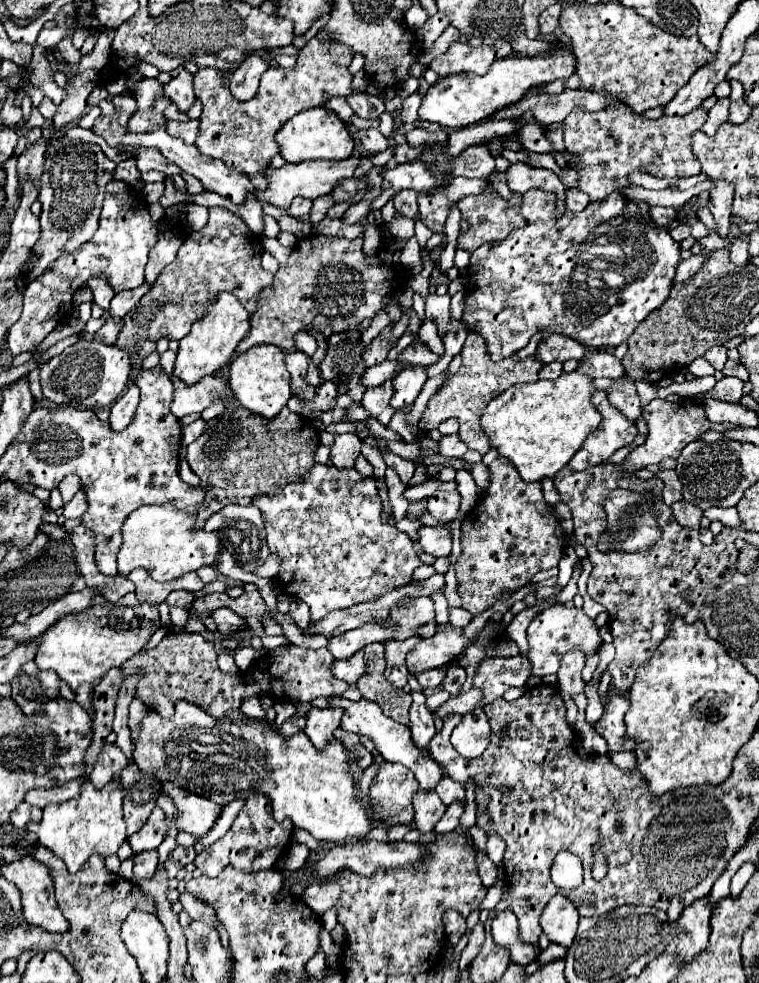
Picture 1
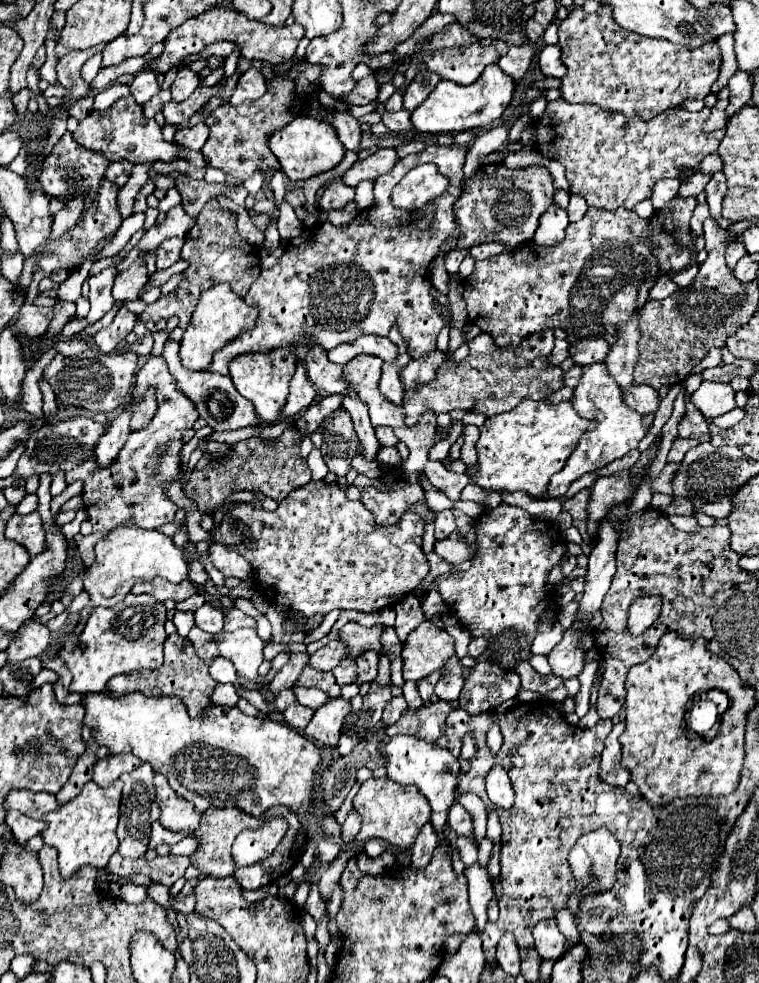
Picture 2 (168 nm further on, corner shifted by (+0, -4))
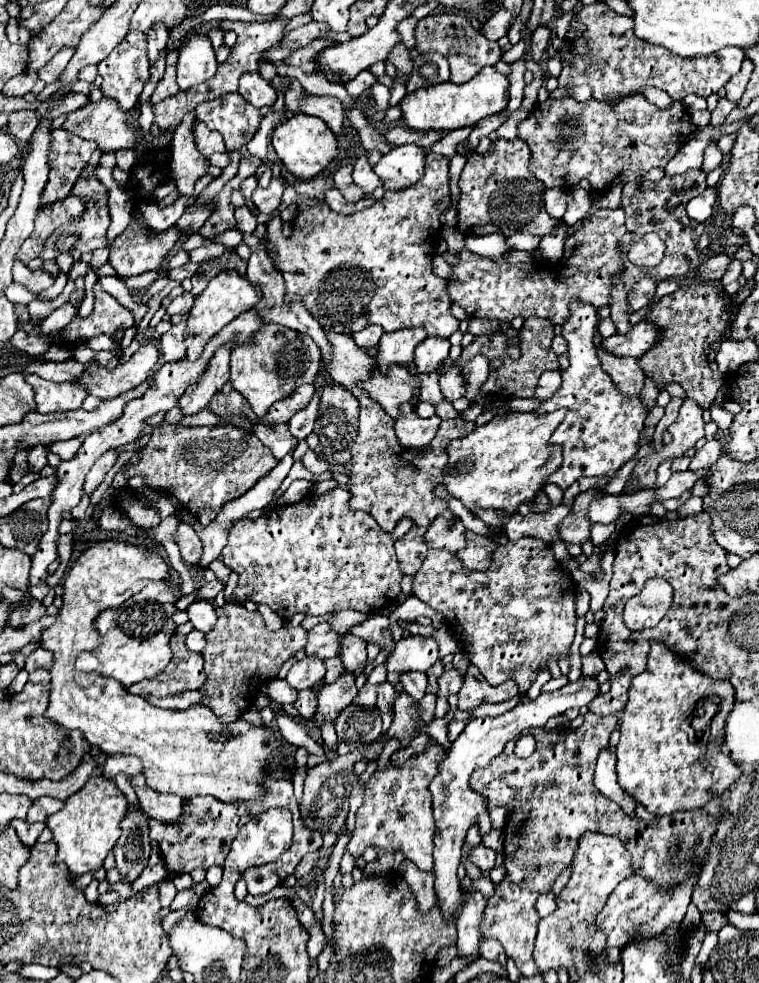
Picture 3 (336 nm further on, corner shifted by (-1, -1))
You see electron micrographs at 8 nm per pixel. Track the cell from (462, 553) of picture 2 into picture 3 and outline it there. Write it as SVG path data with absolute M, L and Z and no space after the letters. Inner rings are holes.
M467 531L467 547L463 551L457 553L457 557L463 561L463 565L467 569L489 569L491 565L491 555L493 555L493 549L497 547L495 541L487 539L487 537L481 537L481 535L475 535L471 531Z

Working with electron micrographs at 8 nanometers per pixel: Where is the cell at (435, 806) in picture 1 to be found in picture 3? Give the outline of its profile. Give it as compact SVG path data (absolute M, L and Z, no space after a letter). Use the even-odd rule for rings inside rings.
M403 861L403 865L399 867L401 877L405 877L405 881L409 883L409 887L413 889L413 895L417 899L419 911L427 913L429 909L433 909L437 905L437 895L433 889L433 873L423 873L419 871L411 861Z

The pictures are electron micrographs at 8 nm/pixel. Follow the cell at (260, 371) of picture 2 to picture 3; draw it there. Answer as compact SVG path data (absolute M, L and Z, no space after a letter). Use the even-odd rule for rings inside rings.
M263 325L253 341L237 345L231 353L231 385L247 399L259 419L275 401L287 399L293 393L289 381L315 383L319 369L321 353L315 341L281 325Z

